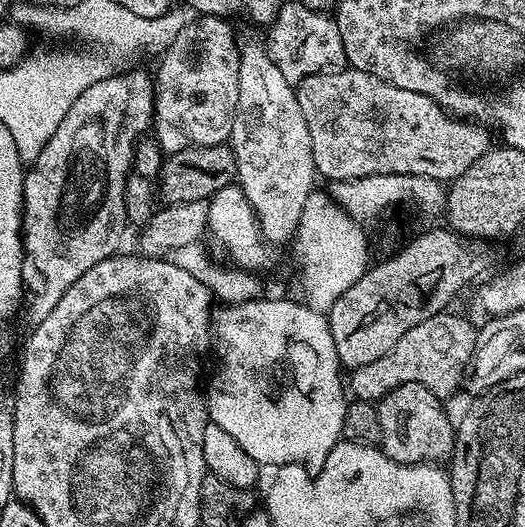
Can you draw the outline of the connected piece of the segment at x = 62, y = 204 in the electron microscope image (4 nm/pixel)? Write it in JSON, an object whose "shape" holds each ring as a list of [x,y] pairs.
{"shape":[[[125,72],[122,76],[102,75],[101,79],[87,85],[83,90],[83,94],[79,94],[79,98],[75,98],[75,102],[71,102],[71,110],[67,110],[63,122],[59,122],[59,130],[55,130],[55,134],[51,134],[51,138],[47,142],[47,146],[43,146],[39,158],[35,158],[28,165],[25,174],[25,189],[23,190],[23,198],[25,199],[23,209],[23,260],[27,265],[28,271],[24,273],[23,280],[27,285],[28,295],[29,292],[33,295],[32,319],[34,321],[47,318],[47,314],[51,314],[51,310],[55,310],[59,298],[63,298],[63,294],[68,288],[75,282],[79,282],[79,278],[83,278],[83,274],[87,274],[87,270],[91,270],[91,266],[103,262],[108,256],[118,255],[120,248],[117,247],[120,246],[121,239],[125,236],[125,228],[127,229],[124,202],[125,183],[129,175],[131,175],[133,152],[137,148],[137,142],[153,127],[154,95],[155,80],[150,73],[149,76],[145,72]]]}

